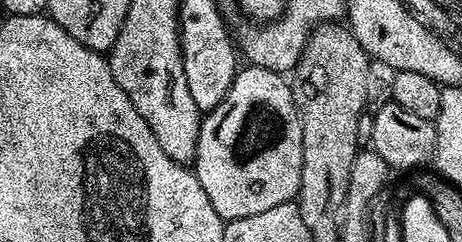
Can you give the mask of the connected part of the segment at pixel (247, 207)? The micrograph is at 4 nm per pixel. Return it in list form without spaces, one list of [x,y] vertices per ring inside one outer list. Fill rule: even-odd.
[[[251,66],[241,67],[237,71],[230,90],[226,90],[226,98],[222,98],[222,102],[218,102],[218,106],[214,106],[200,121],[194,171],[198,182],[202,182],[202,190],[206,190],[206,198],[210,198],[210,206],[214,206],[214,210],[225,222],[250,218],[254,214],[262,214],[262,210],[274,210],[274,206],[282,206],[297,199],[302,182],[302,122],[298,118],[298,110],[292,97],[291,83],[281,73]]]

